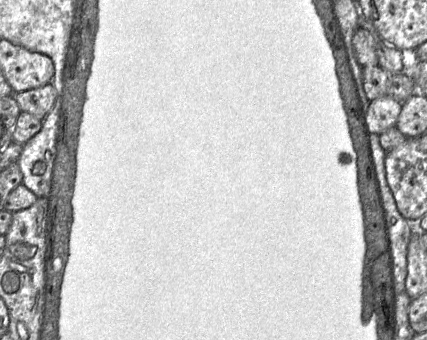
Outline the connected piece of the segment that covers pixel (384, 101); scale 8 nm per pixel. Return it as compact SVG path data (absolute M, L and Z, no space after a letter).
M390 95L370 101L366 122L371 133L382 134L396 123L402 110L402 103Z

